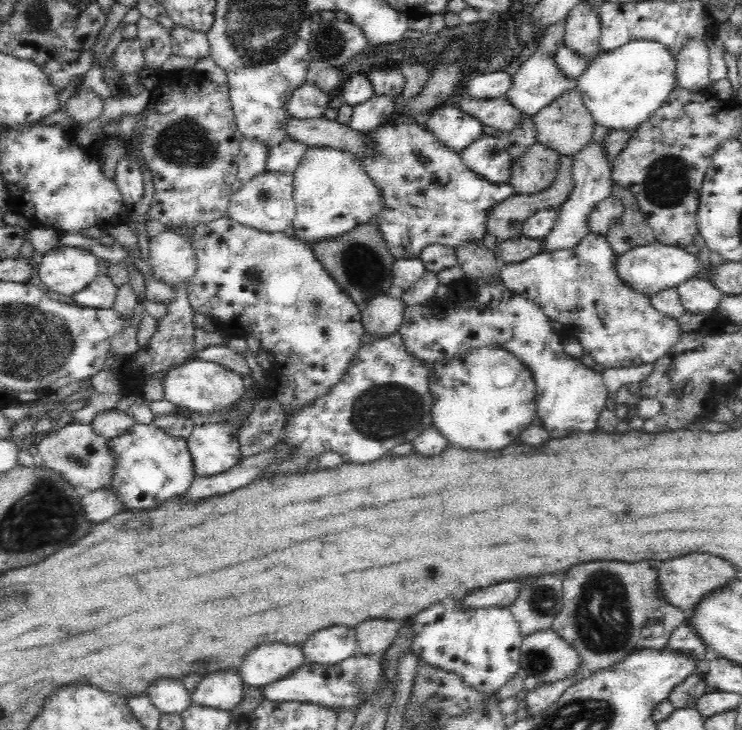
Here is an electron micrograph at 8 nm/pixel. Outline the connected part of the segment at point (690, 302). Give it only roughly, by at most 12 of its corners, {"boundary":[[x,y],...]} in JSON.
{"boundary":[[696,276],[676,292],[686,312],[709,316],[723,295]]}

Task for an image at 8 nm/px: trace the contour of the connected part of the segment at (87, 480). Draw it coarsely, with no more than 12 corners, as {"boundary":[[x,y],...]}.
{"boundary":[[72,422],[36,444],[79,496],[111,488],[110,440]]}

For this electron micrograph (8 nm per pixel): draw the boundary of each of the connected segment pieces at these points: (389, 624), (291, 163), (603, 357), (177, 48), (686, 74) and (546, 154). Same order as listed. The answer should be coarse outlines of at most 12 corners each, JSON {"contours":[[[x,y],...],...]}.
{"contours":[[[366,619],[355,626],[362,654],[384,653],[402,622]],[[284,141],[268,150],[264,171],[293,174],[304,143]],[[604,235],[504,264],[508,290],[604,369],[682,332],[616,273]],[[174,25],[172,54],[194,62],[210,52],[206,33]],[[688,41],[678,53],[675,85],[710,90],[709,48]],[[536,142],[511,163],[516,195],[555,181],[560,157]]]}

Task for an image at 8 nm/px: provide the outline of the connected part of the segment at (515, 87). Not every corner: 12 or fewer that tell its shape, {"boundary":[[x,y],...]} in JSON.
{"boundary":[[524,54],[506,99],[528,117],[577,88],[554,54]]}

